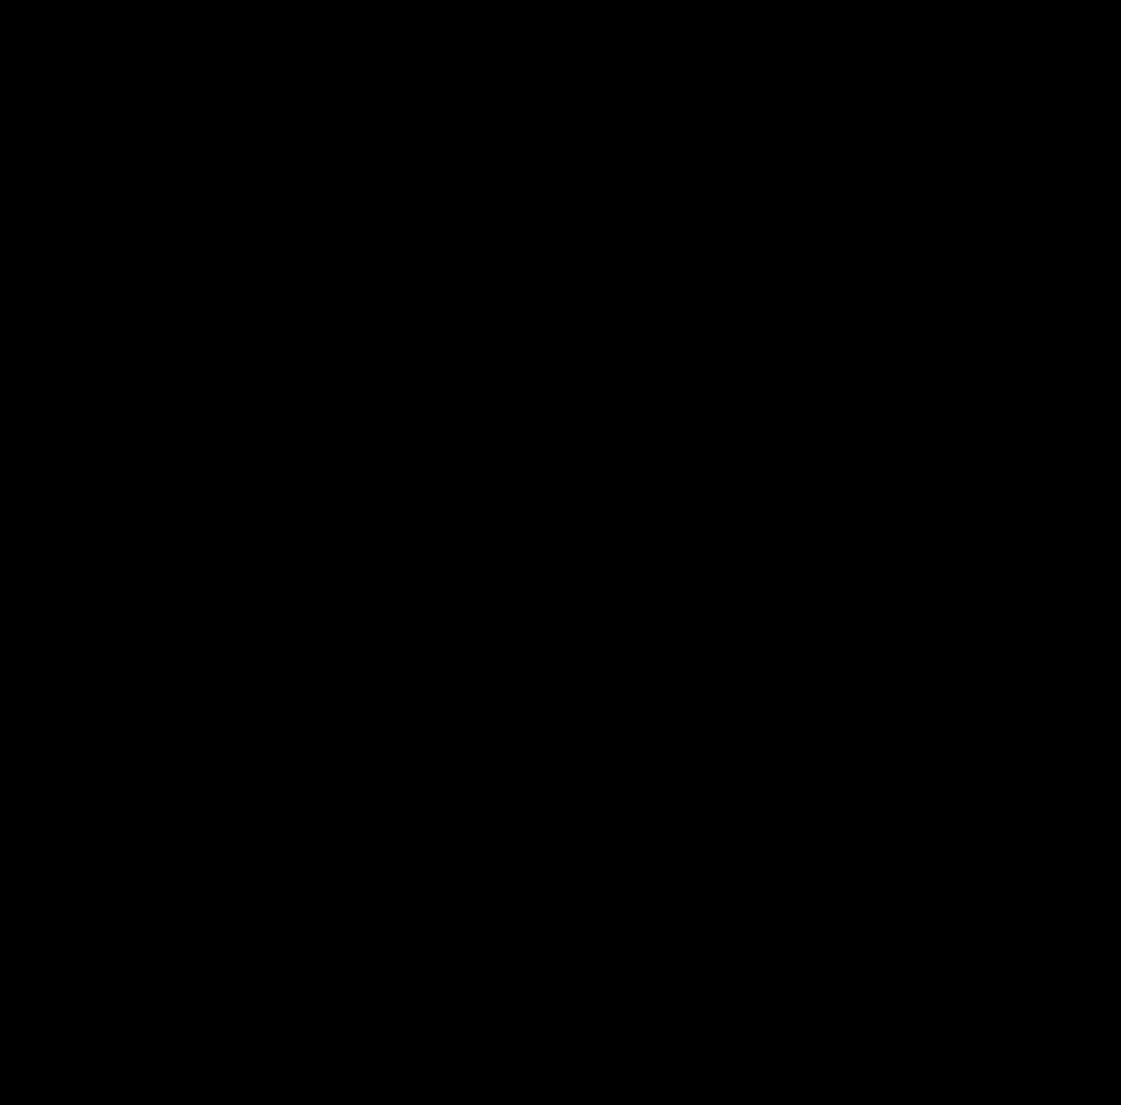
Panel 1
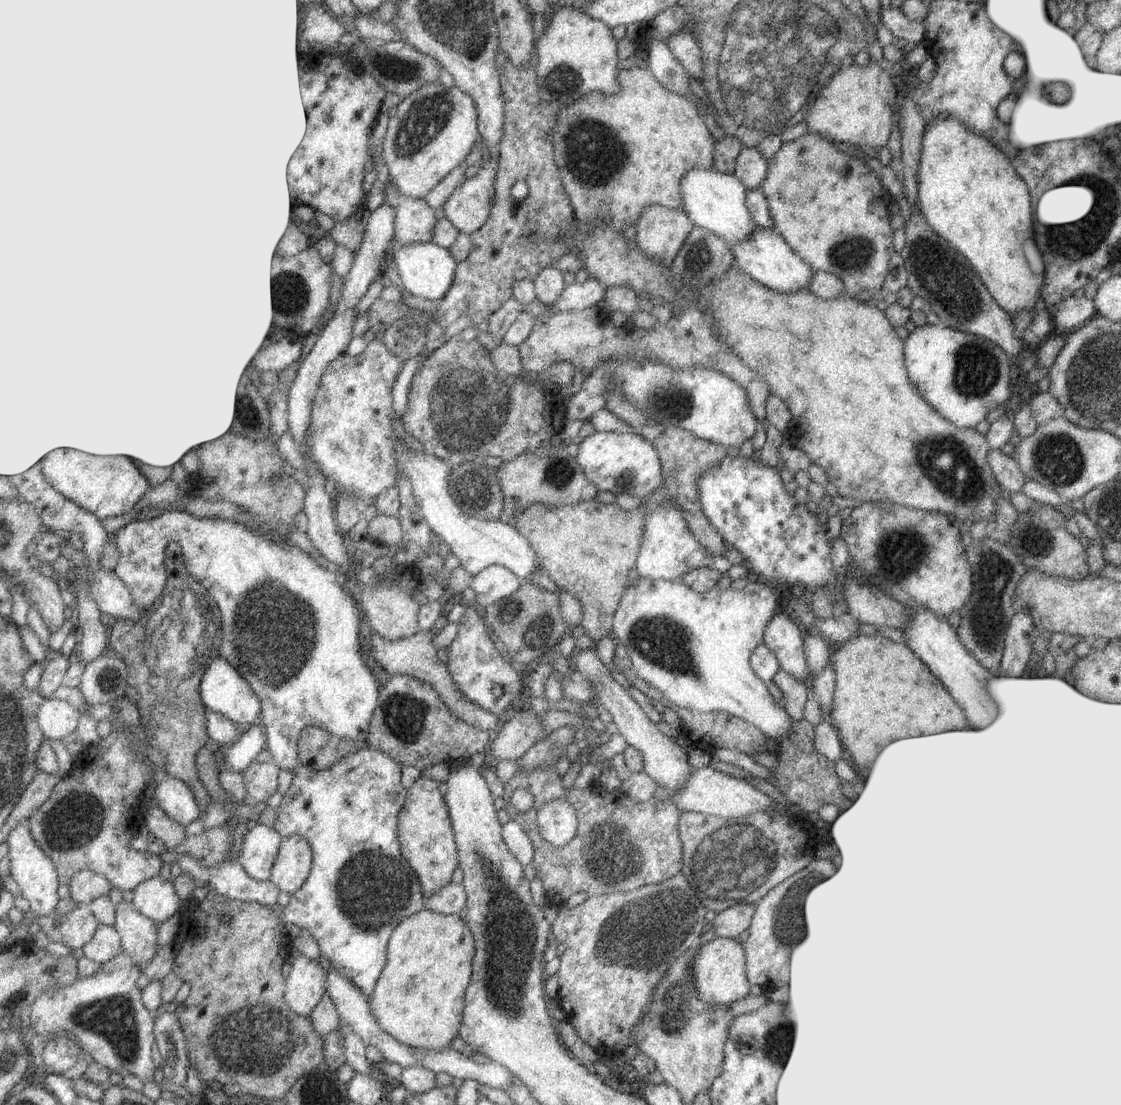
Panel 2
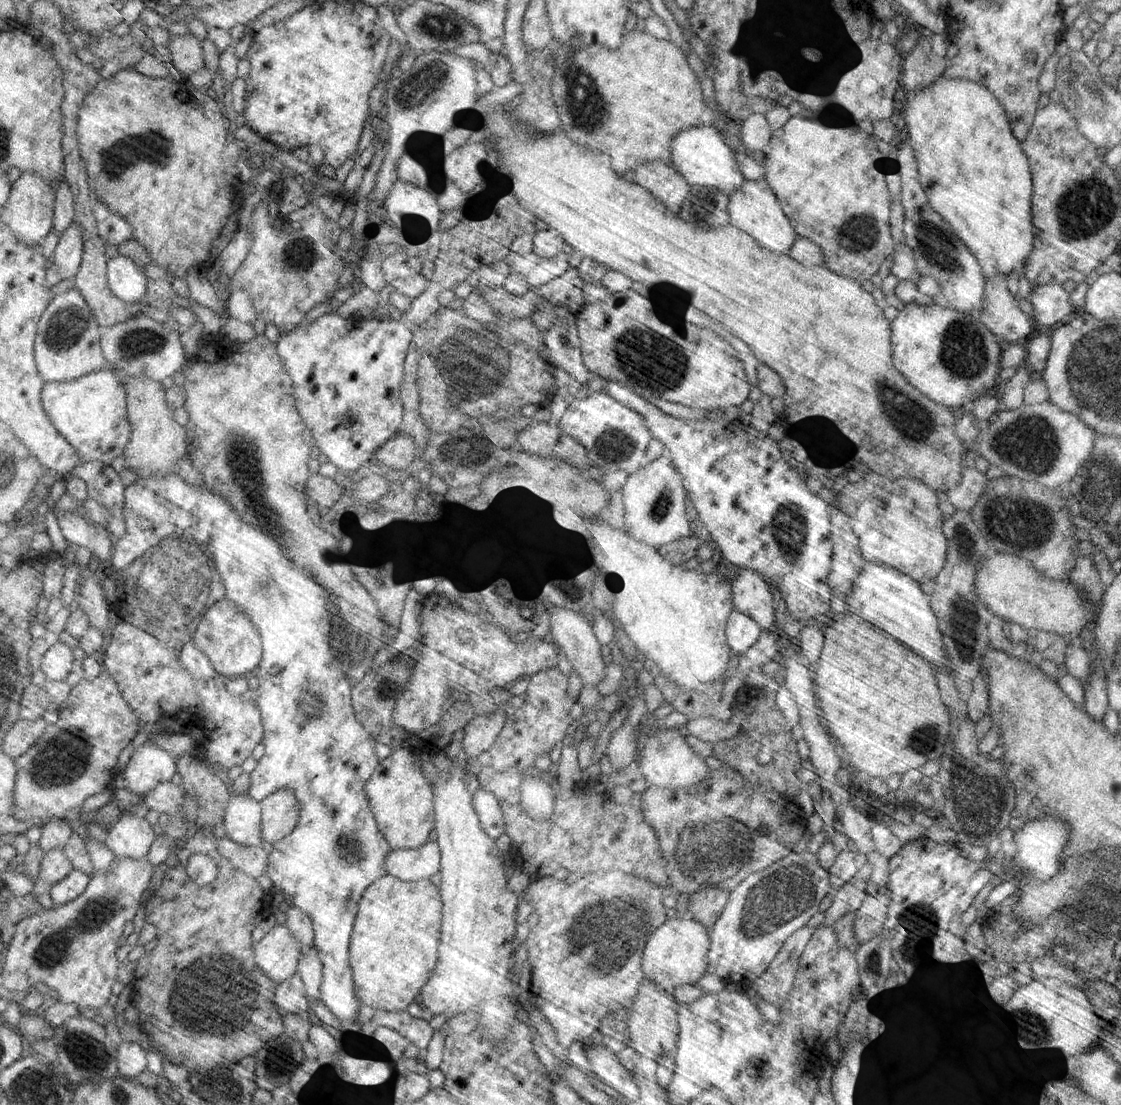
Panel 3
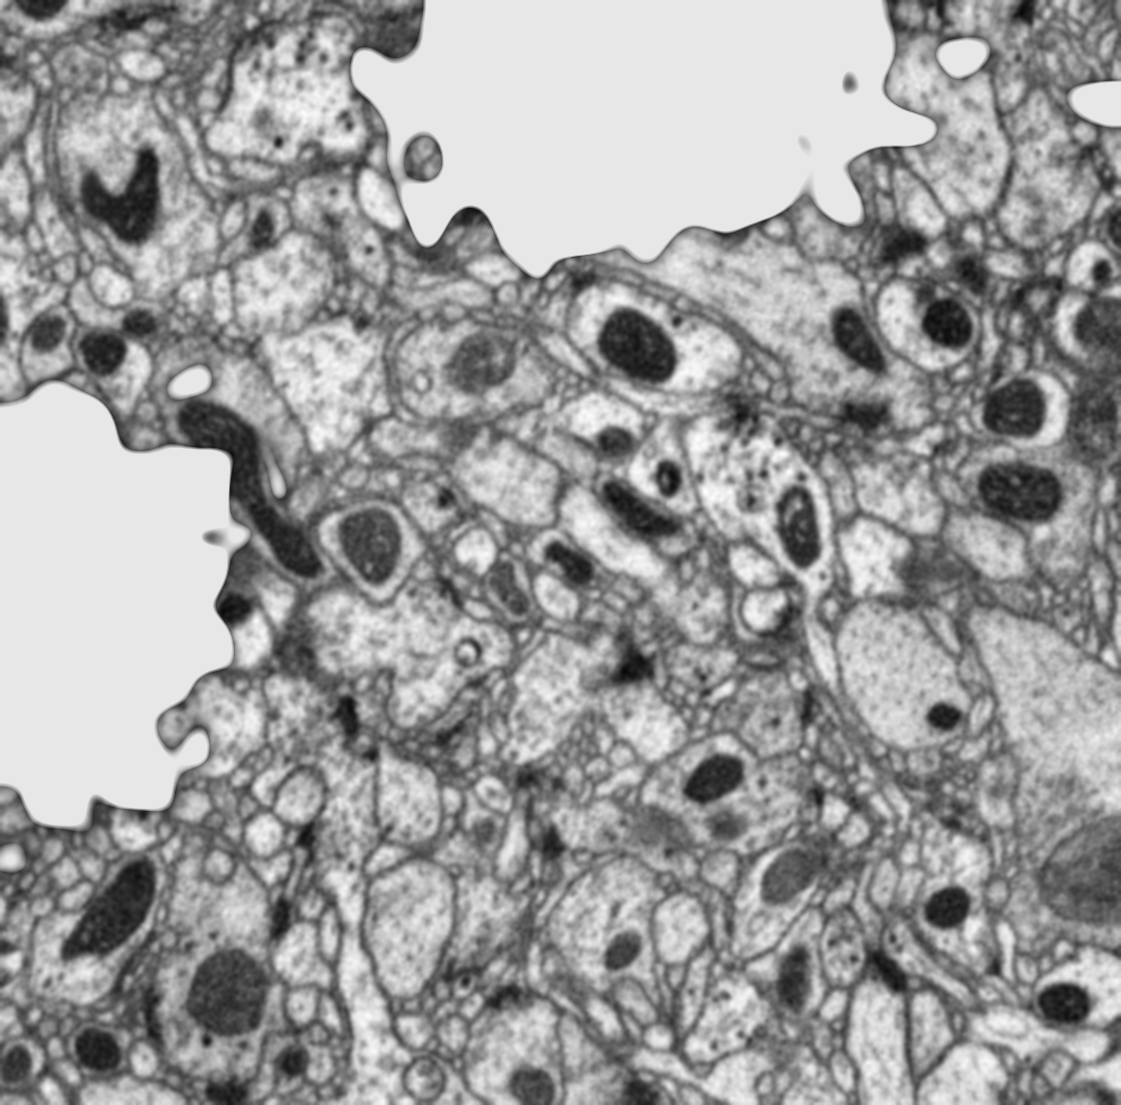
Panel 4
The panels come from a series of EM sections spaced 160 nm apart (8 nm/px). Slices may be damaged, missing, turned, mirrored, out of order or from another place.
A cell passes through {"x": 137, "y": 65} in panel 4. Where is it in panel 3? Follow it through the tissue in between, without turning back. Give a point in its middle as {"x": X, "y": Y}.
{"x": 186, "y": 51}

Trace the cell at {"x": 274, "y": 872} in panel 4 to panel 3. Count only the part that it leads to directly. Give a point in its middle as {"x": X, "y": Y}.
{"x": 252, "y": 861}

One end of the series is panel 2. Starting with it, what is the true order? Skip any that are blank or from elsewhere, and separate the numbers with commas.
2, 3, 4

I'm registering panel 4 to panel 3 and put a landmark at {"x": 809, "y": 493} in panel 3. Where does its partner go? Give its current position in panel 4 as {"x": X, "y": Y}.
{"x": 810, "y": 478}

